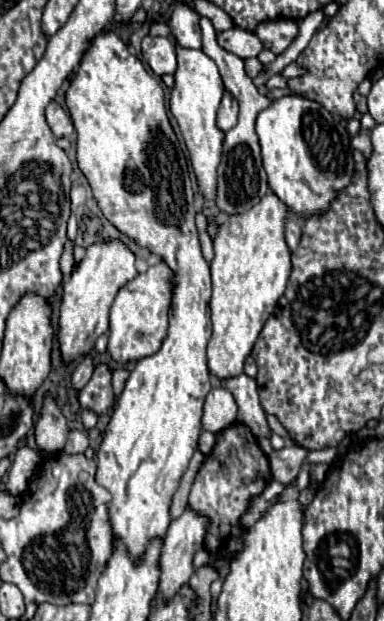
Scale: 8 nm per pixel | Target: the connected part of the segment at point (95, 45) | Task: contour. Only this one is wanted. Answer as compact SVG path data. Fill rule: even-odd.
M102 32L92 40L92 46L86 50L84 60L78 66L78 74L66 92L66 106L78 132L78 166L88 178L98 208L112 226L132 238L138 246L160 256L174 272L168 334L160 350L138 360L130 372L96 454L96 482L112 494L112 534L124 542L132 558L138 558L144 554L152 538L166 534L170 524L168 508L172 496L188 468L194 450L198 448L198 436L202 432L202 406L206 394L210 392L210 372L206 360L206 346L212 336L208 306L212 292L210 266L200 250L198 230L194 224L196 208L188 164L168 122L164 90L158 80L146 72L142 62L128 52L126 44L114 32Z

